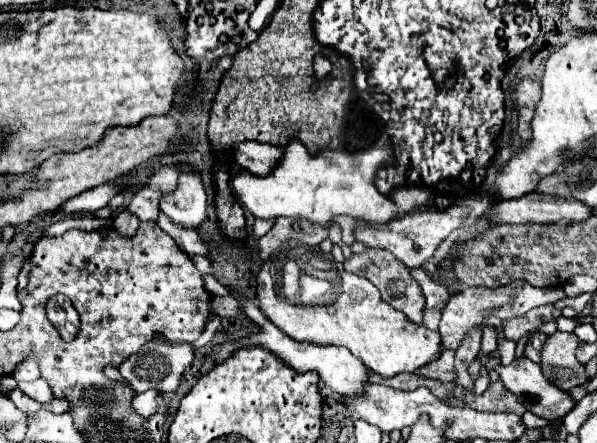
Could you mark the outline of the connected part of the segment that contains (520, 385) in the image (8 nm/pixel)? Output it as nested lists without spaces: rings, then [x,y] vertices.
[[[528,358],[514,360],[512,364],[500,364],[496,368],[504,386],[520,398],[520,402],[532,414],[540,418],[564,418],[574,406],[576,400],[560,388],[556,388],[544,374],[542,368]]]

